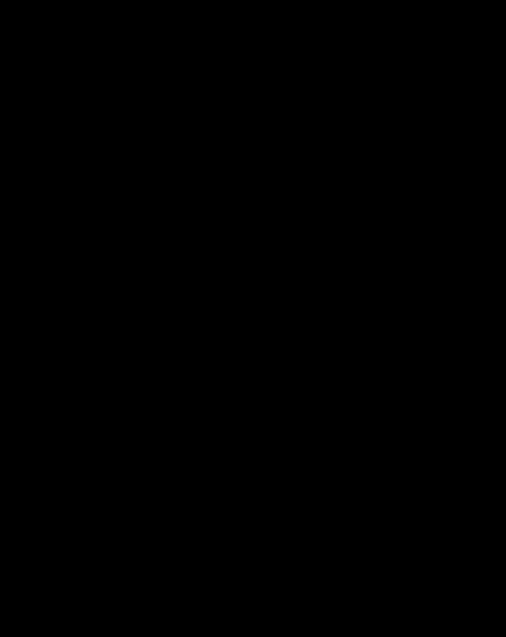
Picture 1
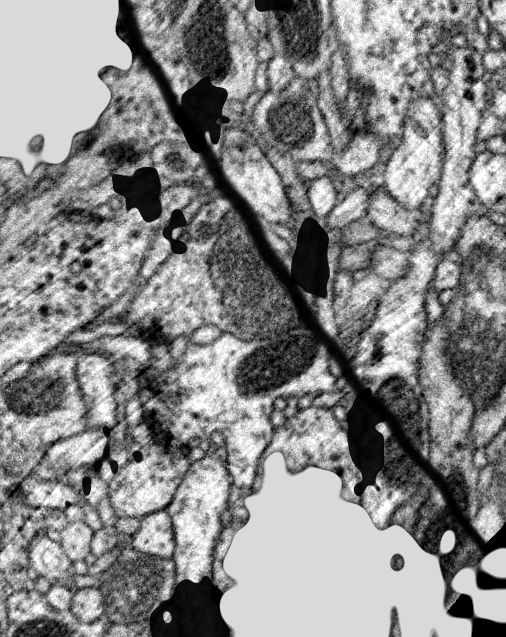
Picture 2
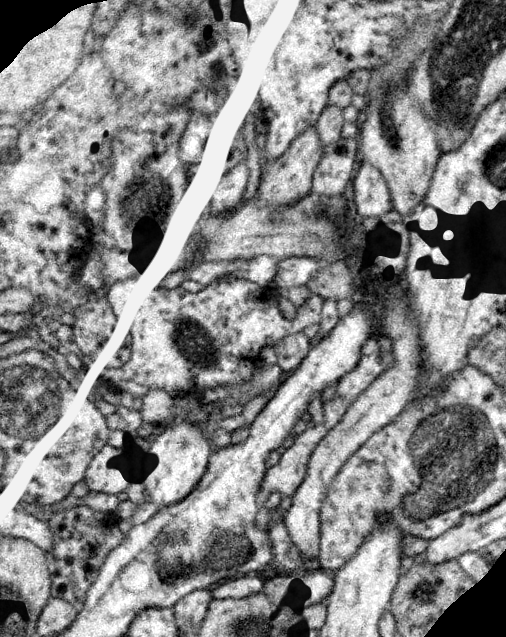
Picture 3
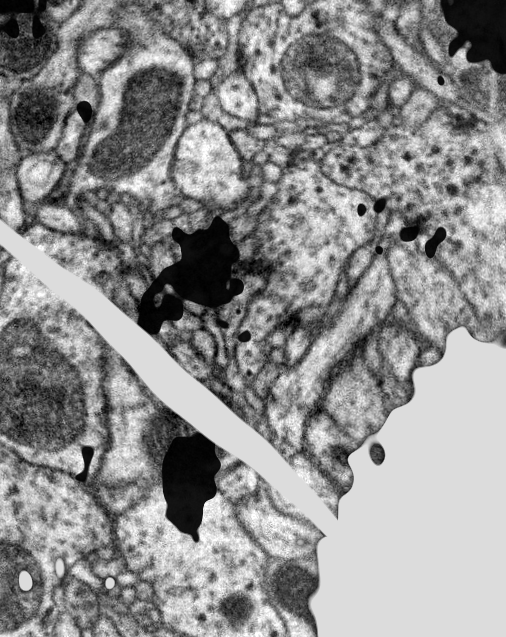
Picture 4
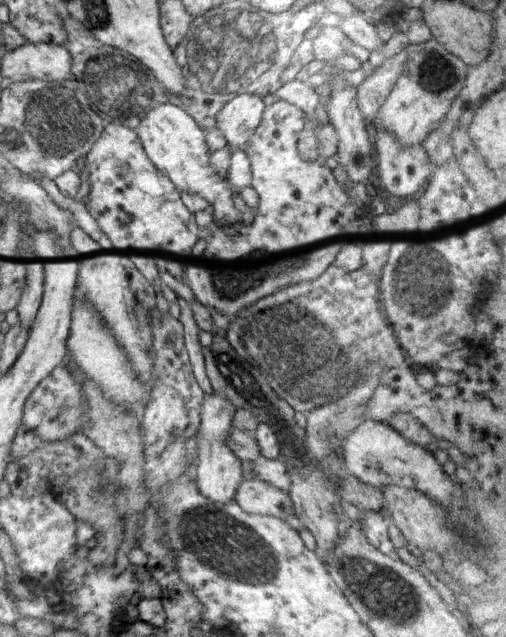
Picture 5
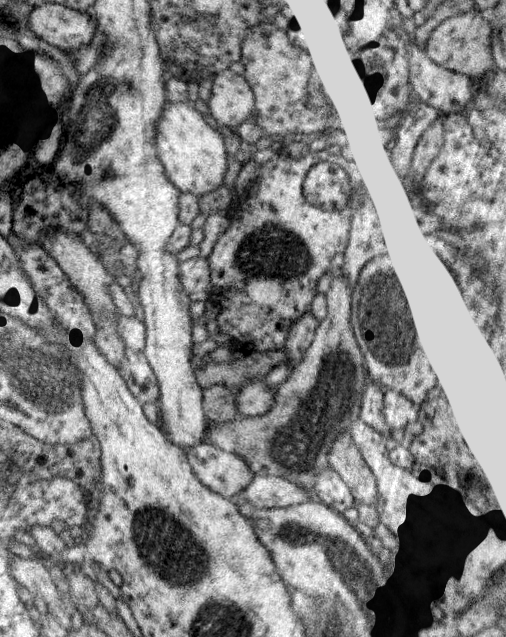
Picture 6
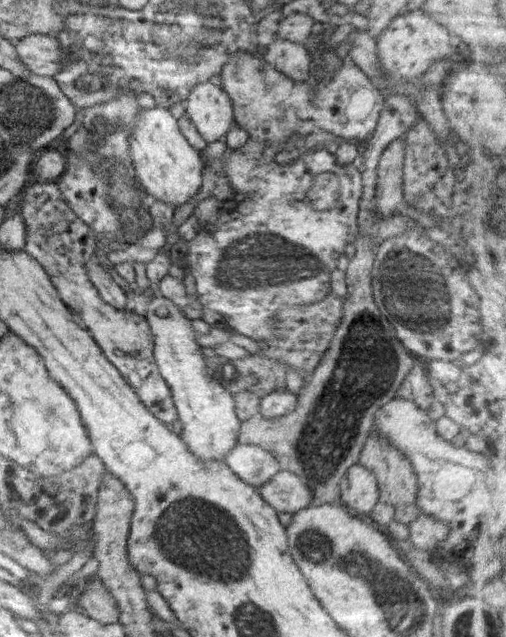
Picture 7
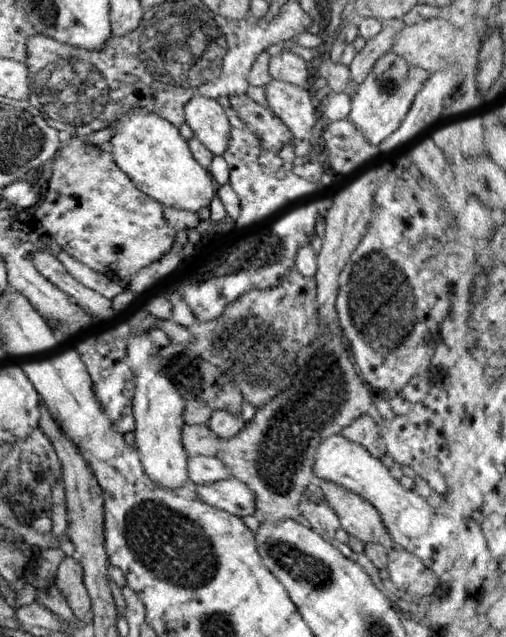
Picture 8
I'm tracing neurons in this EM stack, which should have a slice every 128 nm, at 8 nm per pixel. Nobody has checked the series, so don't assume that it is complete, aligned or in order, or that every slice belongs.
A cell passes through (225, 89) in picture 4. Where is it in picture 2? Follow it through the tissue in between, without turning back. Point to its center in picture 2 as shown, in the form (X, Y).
(153, 536)

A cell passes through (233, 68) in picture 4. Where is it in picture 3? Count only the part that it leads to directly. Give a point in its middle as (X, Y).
(101, 501)

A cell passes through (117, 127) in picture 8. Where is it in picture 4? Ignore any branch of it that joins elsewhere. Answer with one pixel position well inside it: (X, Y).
(208, 166)

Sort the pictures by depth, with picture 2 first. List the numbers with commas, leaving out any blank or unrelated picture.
2, 5, 8, 7, 6, 3, 4

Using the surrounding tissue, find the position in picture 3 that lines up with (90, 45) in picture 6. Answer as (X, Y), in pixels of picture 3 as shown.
(158, 611)

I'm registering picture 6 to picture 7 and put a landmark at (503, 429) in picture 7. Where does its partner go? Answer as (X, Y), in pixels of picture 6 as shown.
(450, 466)

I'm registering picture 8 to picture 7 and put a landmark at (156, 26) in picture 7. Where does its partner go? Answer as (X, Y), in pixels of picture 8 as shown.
(155, 44)

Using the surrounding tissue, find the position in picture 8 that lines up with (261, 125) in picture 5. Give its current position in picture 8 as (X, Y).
(221, 127)

